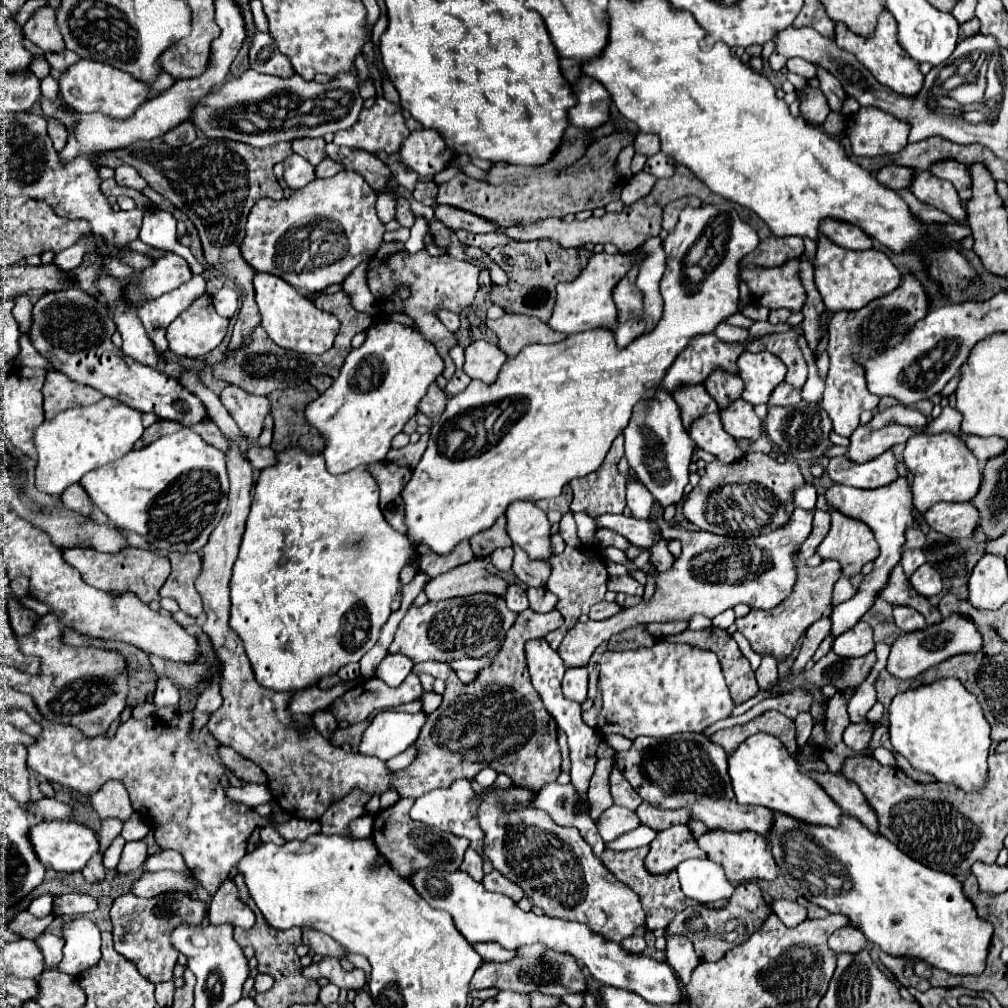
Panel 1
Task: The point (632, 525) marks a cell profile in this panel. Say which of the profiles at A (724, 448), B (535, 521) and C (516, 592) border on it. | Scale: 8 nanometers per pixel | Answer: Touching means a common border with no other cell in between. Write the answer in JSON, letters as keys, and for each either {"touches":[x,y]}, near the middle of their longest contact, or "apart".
{"A":"apart","B":"apart","C":"apart"}

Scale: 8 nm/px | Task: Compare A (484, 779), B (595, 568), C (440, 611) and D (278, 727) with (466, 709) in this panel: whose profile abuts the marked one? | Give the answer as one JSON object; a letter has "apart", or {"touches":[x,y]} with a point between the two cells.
{"A":{"touches":[485,767]},"B":{"touches":[562,622]},"C":{"touches":[506,634]},"D":{"touches":[393,780]}}

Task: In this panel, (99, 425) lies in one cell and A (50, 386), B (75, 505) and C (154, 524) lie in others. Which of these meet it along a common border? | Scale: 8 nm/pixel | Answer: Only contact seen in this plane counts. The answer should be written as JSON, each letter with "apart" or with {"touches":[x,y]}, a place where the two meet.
{"A":{"touches":[74,406]},"B":{"touches":[67,487]},"C":{"touches":[105,464]}}

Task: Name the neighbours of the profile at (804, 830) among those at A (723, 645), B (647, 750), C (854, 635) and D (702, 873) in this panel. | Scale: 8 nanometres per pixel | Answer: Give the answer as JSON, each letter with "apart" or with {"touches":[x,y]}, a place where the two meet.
{"A":"apart","B":{"touches":[770,824]},"C":"apart","D":"apart"}

